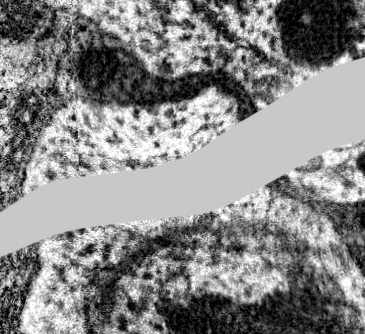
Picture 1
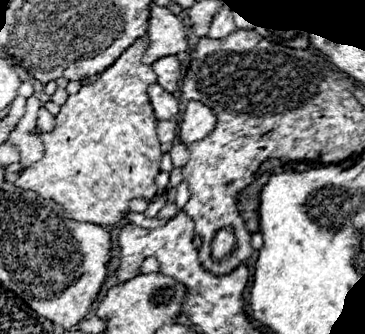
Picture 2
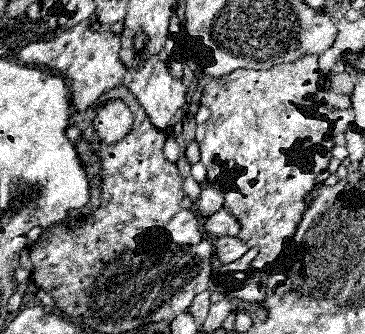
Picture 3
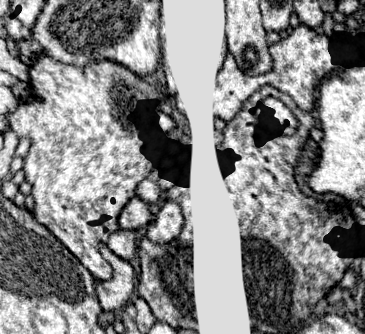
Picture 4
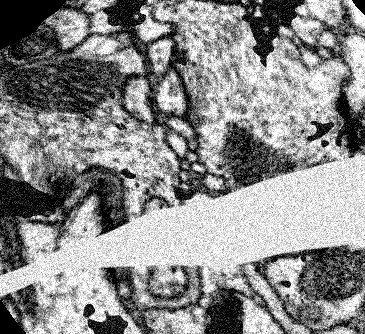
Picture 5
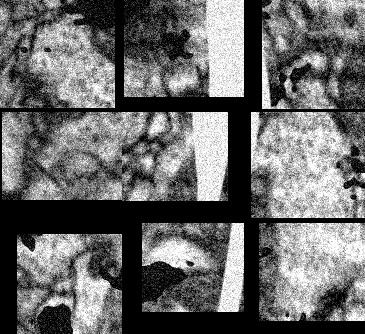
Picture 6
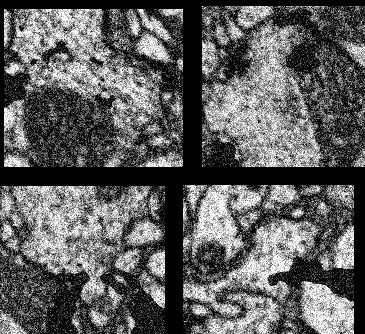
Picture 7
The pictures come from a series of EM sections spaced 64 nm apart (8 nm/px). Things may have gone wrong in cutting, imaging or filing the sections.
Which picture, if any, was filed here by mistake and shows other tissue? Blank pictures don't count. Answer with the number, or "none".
1

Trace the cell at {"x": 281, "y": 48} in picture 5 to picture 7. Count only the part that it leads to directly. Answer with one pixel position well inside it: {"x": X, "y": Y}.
{"x": 309, "y": 128}

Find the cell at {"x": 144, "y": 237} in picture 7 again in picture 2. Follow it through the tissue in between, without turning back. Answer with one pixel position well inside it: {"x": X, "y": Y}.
{"x": 165, "y": 104}

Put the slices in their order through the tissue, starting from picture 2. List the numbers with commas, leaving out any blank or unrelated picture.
2, 3, 4, 5, 6, 7

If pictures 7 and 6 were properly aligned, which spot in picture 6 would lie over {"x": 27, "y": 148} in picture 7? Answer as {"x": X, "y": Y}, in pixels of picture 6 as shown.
{"x": 177, "y": 8}

